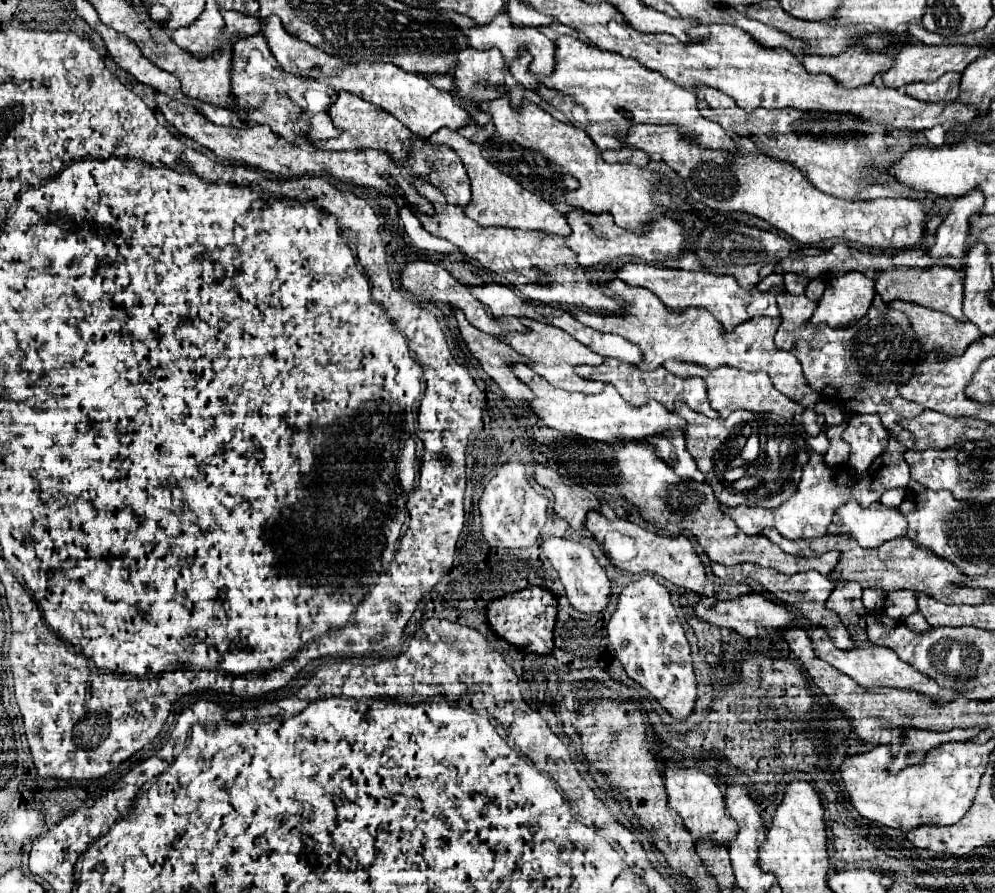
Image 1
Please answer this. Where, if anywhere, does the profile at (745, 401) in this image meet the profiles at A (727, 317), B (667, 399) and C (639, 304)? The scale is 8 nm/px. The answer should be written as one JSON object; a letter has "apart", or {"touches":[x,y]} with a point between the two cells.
{"A":"apart","B":{"touches":[704,381]},"C":{"touches":[734,367]}}

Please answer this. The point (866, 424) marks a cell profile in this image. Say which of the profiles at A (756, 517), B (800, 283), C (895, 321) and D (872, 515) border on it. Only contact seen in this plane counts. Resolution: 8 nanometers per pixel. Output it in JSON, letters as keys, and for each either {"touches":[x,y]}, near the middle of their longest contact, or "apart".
{"A":{"touches":[861,473]},"B":"apart","C":{"touches":[878,417]},"D":"apart"}

